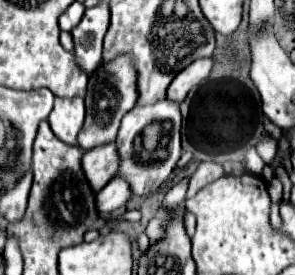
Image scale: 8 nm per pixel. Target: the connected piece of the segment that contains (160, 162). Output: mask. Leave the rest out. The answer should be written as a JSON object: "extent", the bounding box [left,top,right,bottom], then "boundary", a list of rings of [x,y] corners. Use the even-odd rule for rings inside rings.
{"extent":[116,99,180,195],"boundary":[[[162,99],[154,105],[136,105],[130,113],[124,115],[116,145],[122,157],[118,175],[128,179],[134,195],[150,195],[168,179],[172,169],[180,159],[180,105],[170,99]]]}

